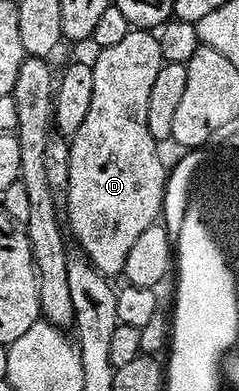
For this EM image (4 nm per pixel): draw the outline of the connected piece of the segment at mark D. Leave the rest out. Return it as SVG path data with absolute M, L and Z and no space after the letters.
M132 28L118 44L112 44L109 48L99 50L96 55L95 62L93 61L91 66L91 71L93 72L93 100L89 100L89 112L85 112L85 120L81 123L81 128L77 128L77 132L70 135L69 138L71 143L71 167L69 168L69 180L65 191L65 197L67 197L65 226L69 231L70 237L71 234L75 237L75 242L79 245L76 247L101 273L108 276L119 276L122 275L125 268L125 260L129 256L129 248L133 248L133 243L137 241L137 236L141 236L141 232L145 232L145 228L156 225L163 209L163 194L166 192L169 170L167 166L163 167L163 162L159 159L161 146L149 132L147 113L149 112L149 92L153 89L153 79L157 77L157 72L161 72L164 61L161 56L161 44L158 37L150 30L140 30L138 28Z

